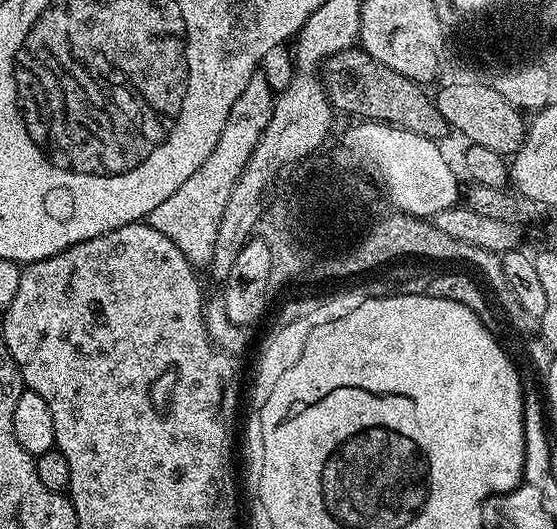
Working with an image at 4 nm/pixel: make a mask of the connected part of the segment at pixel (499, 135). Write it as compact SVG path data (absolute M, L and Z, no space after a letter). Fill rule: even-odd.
M440 87L435 92L435 103L439 114L443 114L450 129L454 131L464 128L473 136L472 144L487 146L487 150L495 150L506 158L521 148L527 133L527 120L521 112L515 114L505 100L496 92L480 87L457 87L444 91Z

